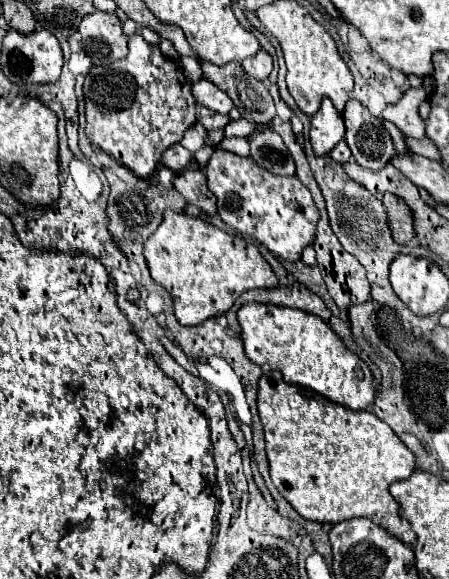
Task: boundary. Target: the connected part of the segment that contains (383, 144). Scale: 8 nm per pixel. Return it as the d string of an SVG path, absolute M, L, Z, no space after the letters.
M349 100L343 112L345 120L345 142L353 152L353 158L359 166L369 170L383 168L391 156L395 156L393 142L381 122L373 120L369 110L357 100Z

